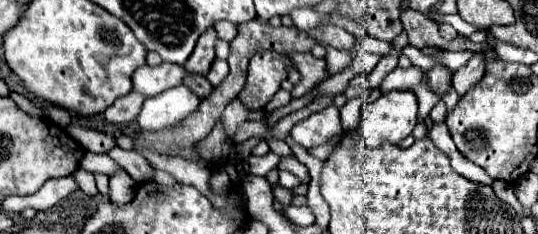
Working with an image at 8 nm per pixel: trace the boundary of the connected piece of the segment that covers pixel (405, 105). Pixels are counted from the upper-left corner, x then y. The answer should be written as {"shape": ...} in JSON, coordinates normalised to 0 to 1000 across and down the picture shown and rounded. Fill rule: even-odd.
{"shape":[[[727,385],[708,402],[697,436],[686,436],[671,470],[671,530],[667,530],[667,581],[678,598],[686,632],[704,632],[712,607],[738,615],[742,598],[757,590],[771,530],[775,530],[775,419],[760,385]]]}

